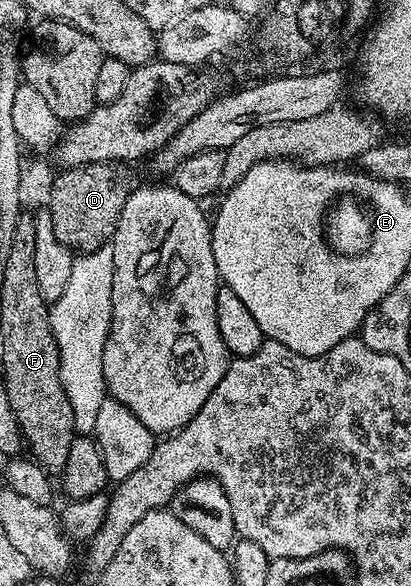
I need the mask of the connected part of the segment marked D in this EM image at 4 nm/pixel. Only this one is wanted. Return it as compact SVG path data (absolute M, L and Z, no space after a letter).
M110 163L70 167L56 176L49 192L49 207L54 235L78 253L95 251L110 243L115 235L124 200L129 192Z

